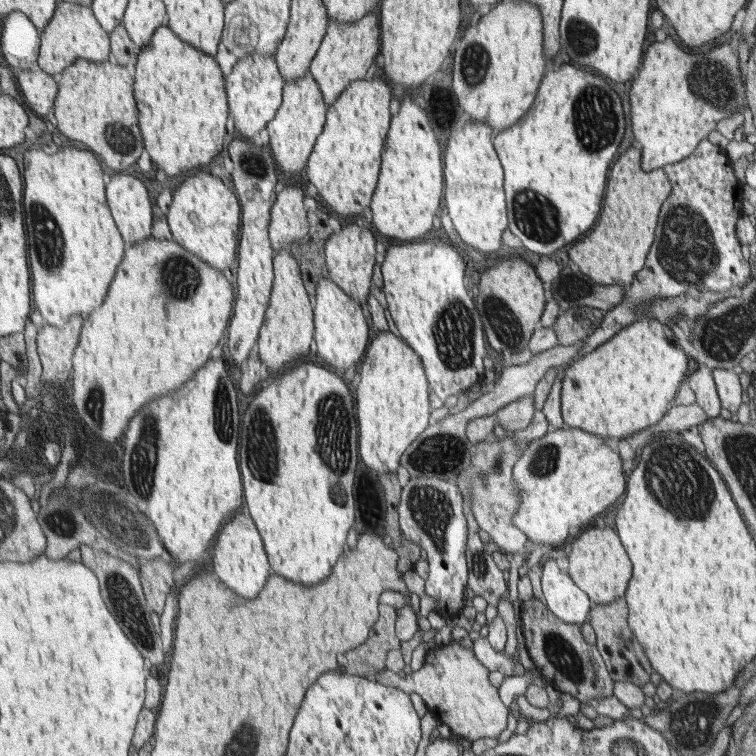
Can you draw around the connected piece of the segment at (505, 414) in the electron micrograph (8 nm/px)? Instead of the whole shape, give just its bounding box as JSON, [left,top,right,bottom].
[494,395,536,432]

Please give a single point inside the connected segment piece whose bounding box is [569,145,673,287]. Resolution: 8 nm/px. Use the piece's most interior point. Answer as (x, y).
(609, 255)

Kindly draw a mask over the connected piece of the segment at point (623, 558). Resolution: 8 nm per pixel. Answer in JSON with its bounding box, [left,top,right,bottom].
[568,524,633,605]

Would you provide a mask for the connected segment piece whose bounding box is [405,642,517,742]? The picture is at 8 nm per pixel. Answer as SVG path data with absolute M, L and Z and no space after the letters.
M455 642L426 652L426 660L420 670L412 672L405 677L405 680L411 692L422 697L427 709L440 723L442 731L463 736L471 742L479 738L497 738L500 734L506 734L506 730L510 730L510 714L517 714L515 707L502 703L498 686L494 686L494 682L490 682L489 668L484 663L478 662L472 649L462 648Z

